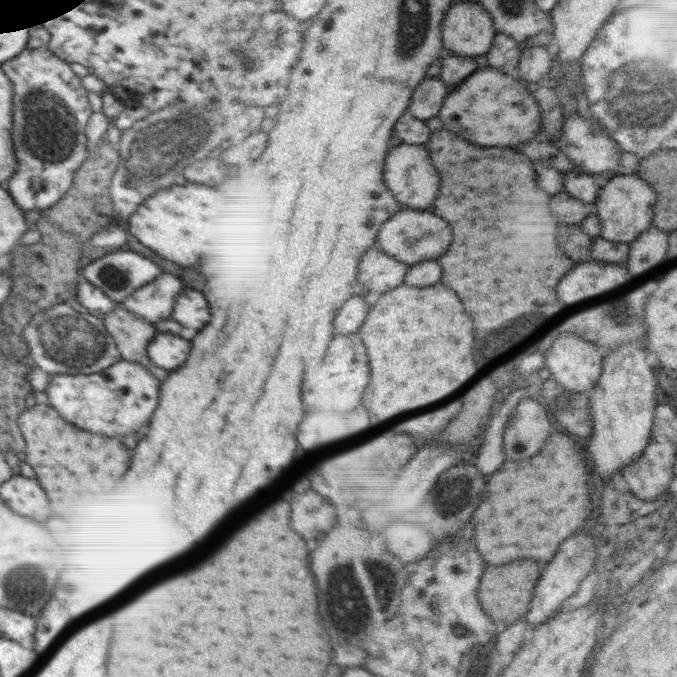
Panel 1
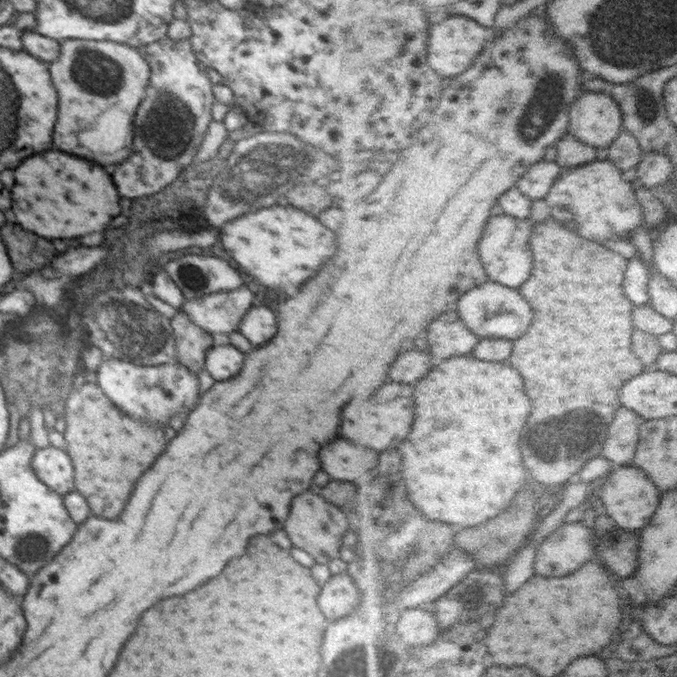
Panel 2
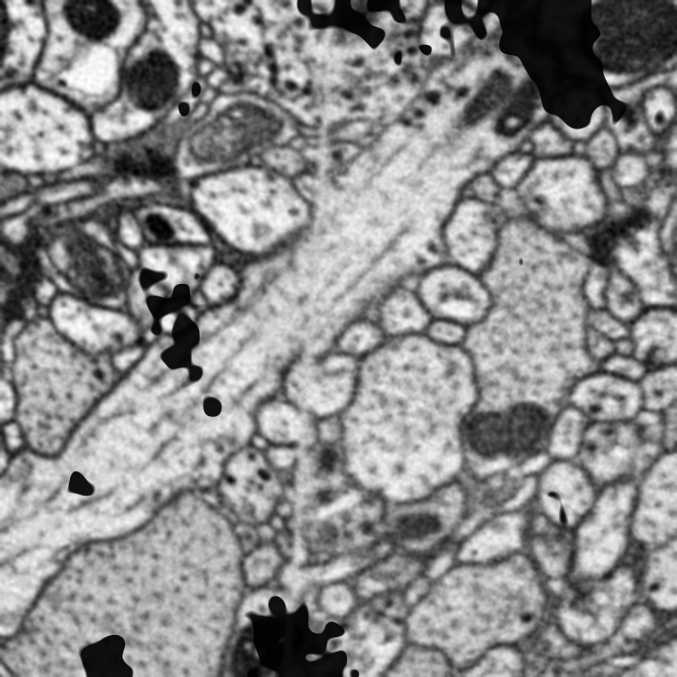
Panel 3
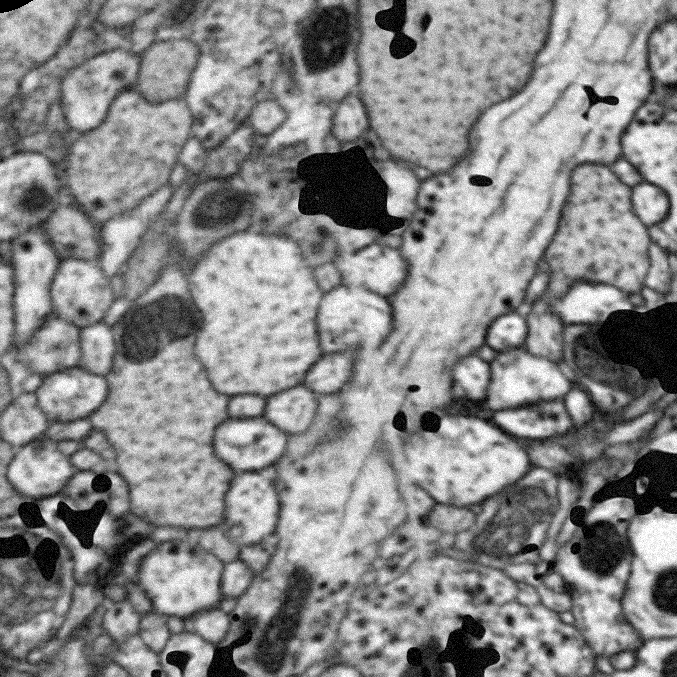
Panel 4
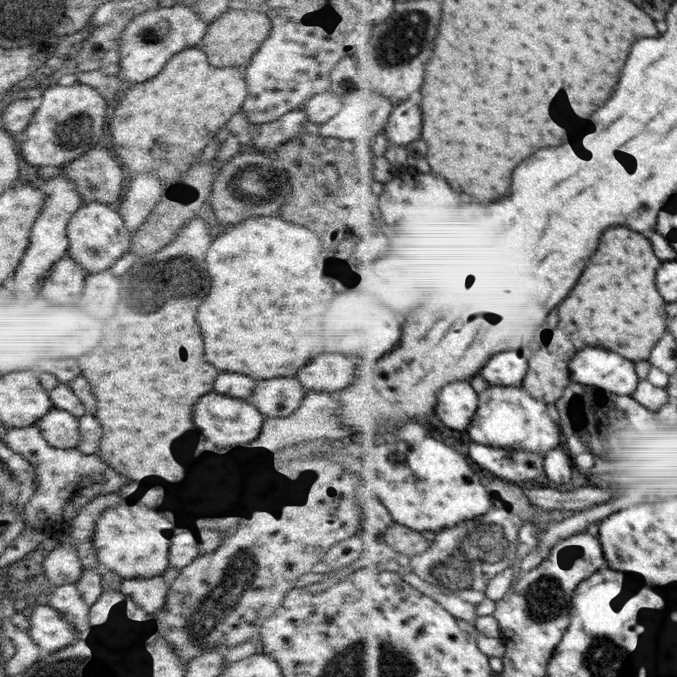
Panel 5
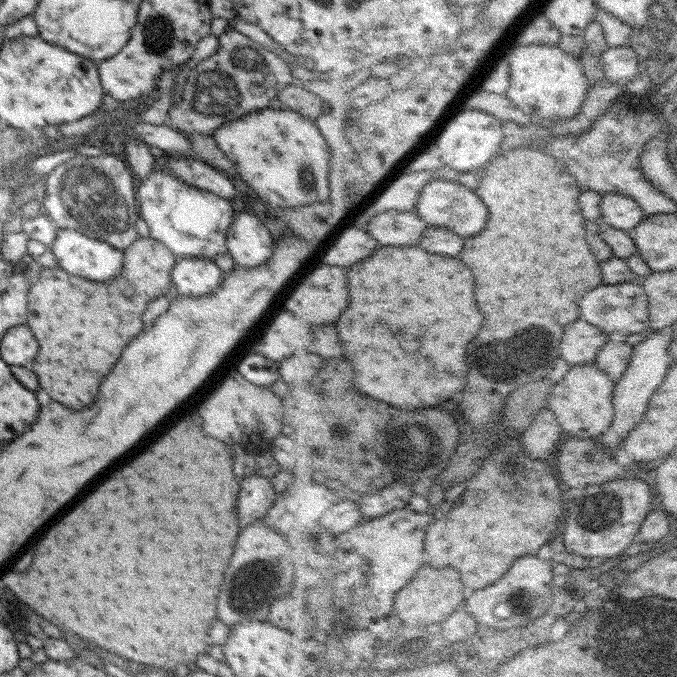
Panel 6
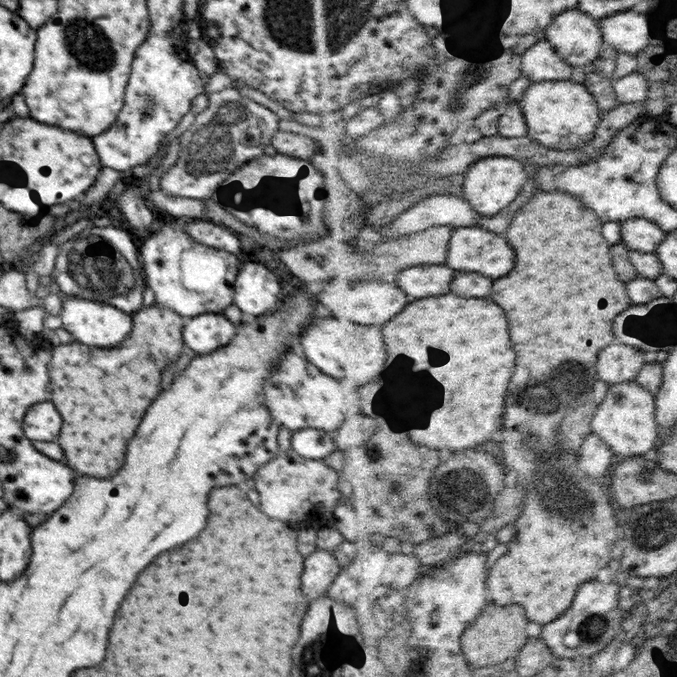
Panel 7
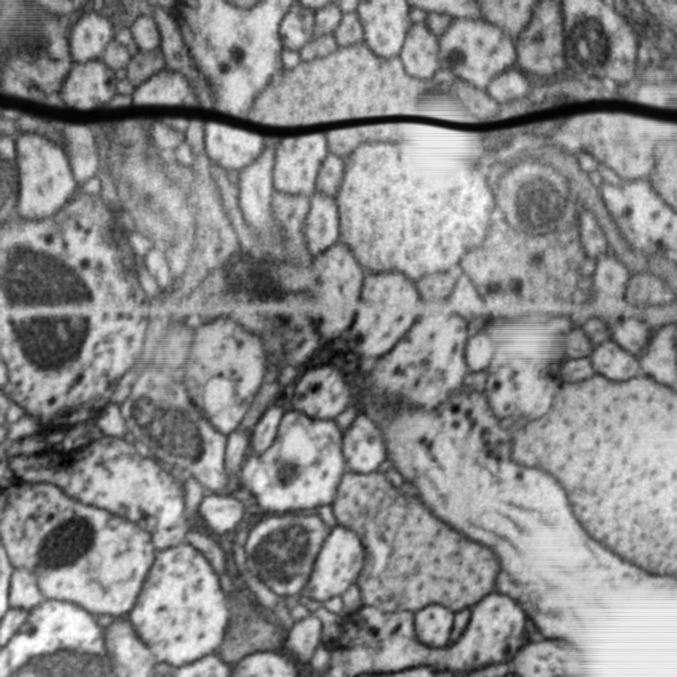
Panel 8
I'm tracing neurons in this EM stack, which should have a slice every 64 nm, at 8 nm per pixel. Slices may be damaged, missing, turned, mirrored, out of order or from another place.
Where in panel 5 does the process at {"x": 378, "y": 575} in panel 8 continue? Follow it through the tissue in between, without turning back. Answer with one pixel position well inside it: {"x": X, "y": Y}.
{"x": 615, "y": 304}

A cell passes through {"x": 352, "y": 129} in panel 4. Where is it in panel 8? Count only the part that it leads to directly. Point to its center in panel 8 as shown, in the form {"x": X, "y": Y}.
{"x": 614, "y": 361}

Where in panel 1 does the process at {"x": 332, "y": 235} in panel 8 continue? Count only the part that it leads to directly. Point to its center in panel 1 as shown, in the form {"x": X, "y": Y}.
{"x": 379, "y": 271}

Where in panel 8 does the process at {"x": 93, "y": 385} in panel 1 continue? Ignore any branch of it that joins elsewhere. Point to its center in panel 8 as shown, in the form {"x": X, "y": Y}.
{"x": 340, "y": 562}

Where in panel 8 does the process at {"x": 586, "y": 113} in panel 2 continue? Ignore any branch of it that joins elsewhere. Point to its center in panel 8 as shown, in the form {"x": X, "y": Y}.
{"x": 88, "y": 84}

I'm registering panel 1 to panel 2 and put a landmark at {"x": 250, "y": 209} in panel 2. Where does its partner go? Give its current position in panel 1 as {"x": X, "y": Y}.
{"x": 152, "y": 196}

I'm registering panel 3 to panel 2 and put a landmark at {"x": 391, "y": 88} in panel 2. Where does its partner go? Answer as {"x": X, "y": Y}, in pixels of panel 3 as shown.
{"x": 378, "y": 62}

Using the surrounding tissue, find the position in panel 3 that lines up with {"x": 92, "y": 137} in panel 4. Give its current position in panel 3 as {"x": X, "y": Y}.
{"x": 508, "y": 634}

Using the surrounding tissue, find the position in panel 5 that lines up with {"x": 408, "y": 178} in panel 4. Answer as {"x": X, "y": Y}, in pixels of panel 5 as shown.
{"x": 443, "y": 199}

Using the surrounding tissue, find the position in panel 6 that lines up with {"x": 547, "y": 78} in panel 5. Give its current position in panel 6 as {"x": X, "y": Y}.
{"x": 115, "y": 534}

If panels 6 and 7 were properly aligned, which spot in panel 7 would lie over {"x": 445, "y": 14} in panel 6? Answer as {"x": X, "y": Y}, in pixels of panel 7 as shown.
{"x": 421, "y": 37}

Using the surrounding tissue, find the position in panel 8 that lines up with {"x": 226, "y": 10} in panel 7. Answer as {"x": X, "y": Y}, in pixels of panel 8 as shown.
{"x": 39, "y": 404}

